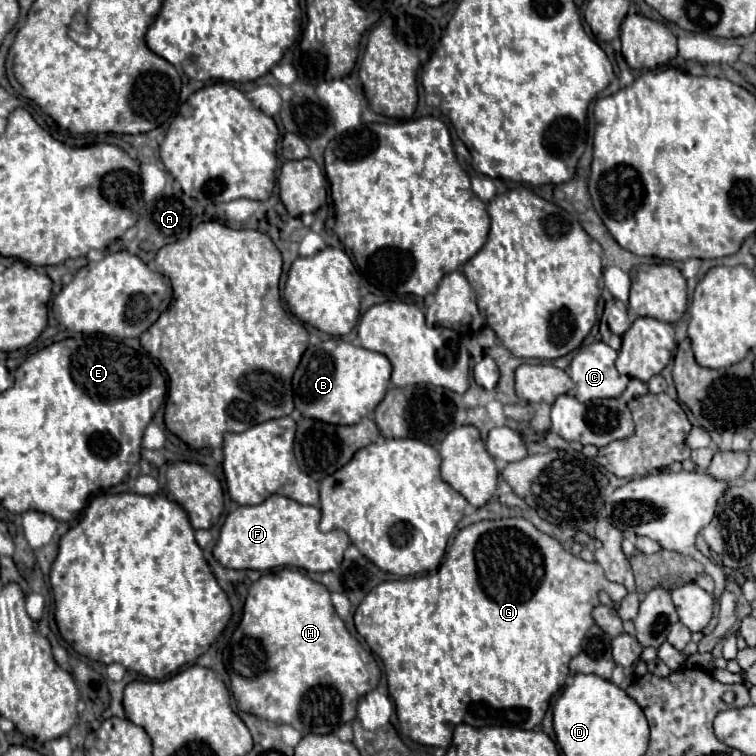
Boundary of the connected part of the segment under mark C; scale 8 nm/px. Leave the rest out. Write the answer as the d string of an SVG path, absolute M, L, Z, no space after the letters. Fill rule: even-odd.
M594 342L576 351L568 370L560 368L574 380L574 388L566 394L572 394L580 402L588 402L594 398L618 398L624 392L630 378L616 370L616 350L604 342Z

